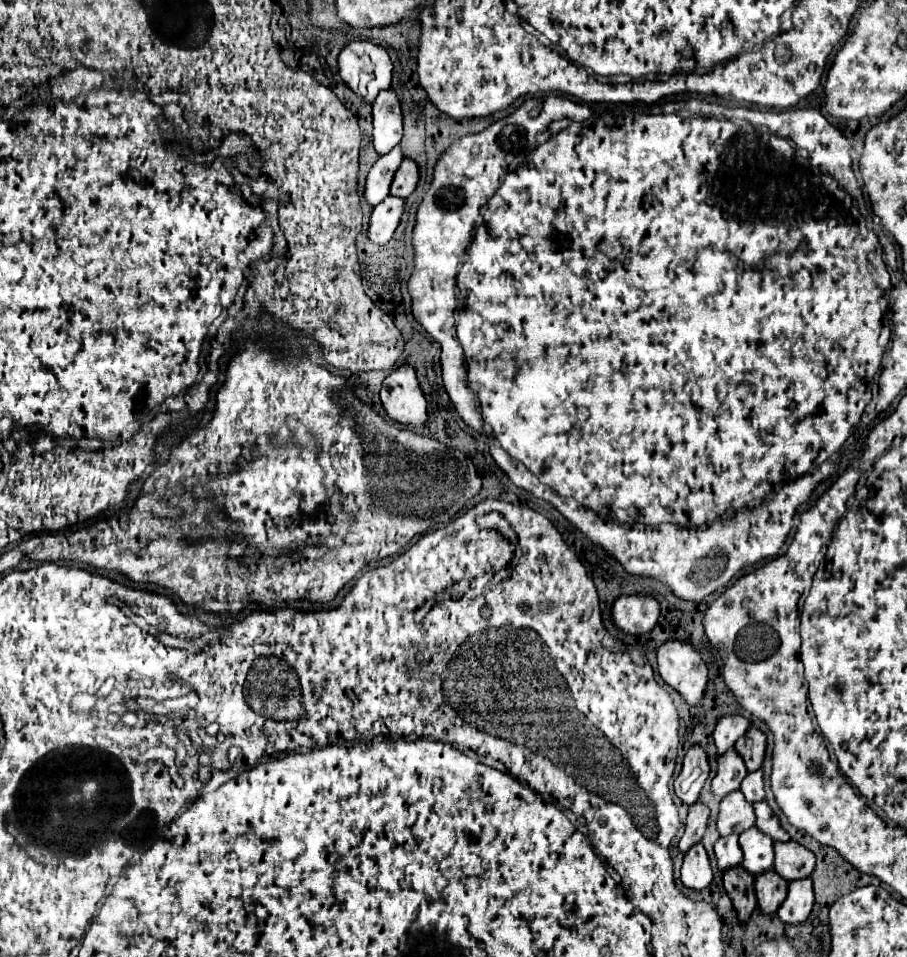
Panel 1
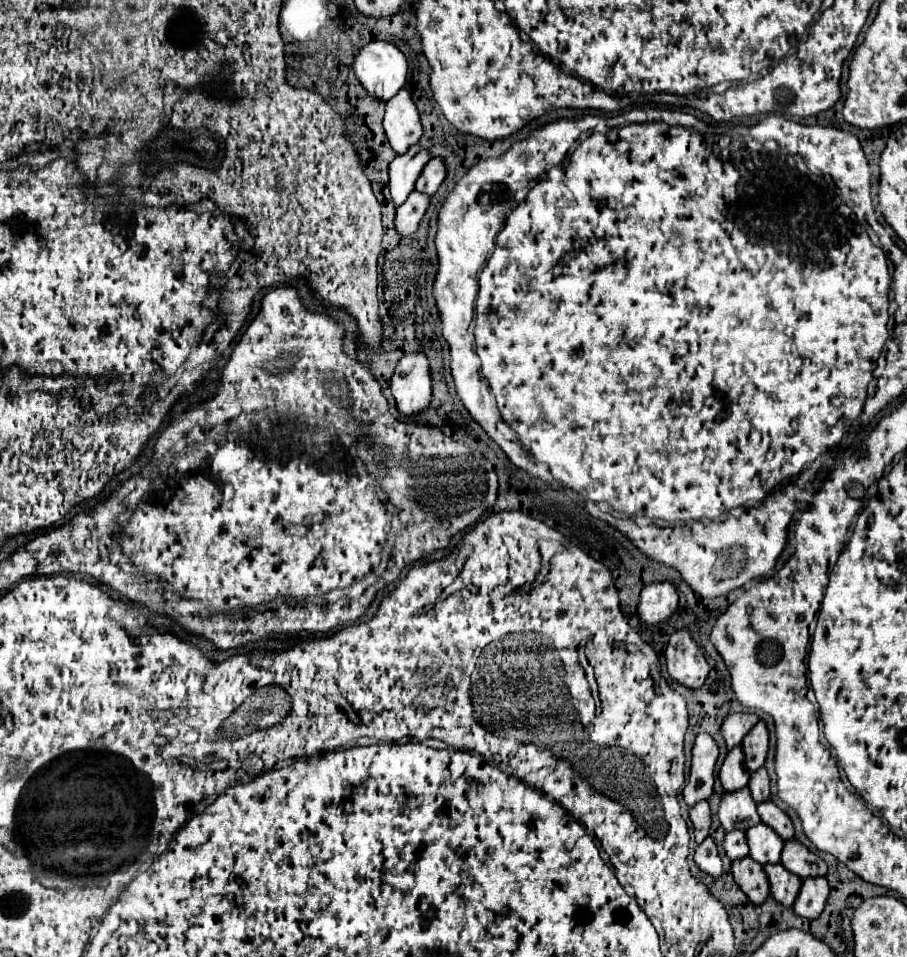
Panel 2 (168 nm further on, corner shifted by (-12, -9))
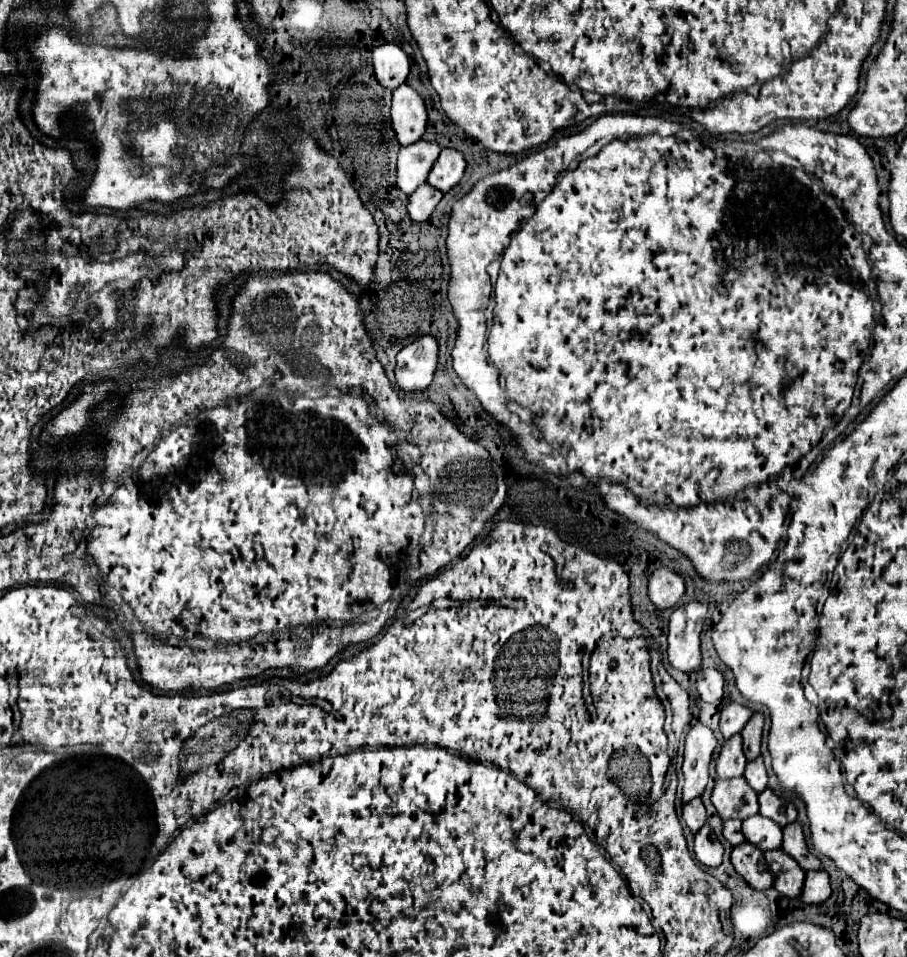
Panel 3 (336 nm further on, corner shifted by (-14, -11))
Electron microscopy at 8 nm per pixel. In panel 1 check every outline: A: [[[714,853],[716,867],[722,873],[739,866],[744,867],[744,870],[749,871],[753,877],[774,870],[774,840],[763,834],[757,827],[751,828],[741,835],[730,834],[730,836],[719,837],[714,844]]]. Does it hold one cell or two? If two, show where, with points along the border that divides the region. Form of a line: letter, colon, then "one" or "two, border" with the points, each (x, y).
A: two, border (738, 835), (738, 845), (743, 855), (741, 859), (742, 865)

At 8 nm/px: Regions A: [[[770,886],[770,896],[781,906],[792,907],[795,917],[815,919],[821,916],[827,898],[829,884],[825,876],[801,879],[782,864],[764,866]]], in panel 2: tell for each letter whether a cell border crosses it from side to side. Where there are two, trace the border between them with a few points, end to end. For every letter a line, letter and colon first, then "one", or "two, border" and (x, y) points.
A: two, border (802, 879), (798, 893), (792, 906)

